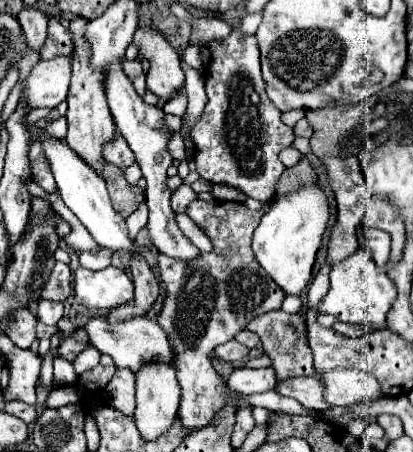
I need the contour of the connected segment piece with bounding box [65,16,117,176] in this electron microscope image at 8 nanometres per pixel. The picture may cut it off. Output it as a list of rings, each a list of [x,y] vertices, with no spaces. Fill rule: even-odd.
[[[81,16],[73,18],[69,24],[69,32],[73,34],[73,78],[67,96],[69,108],[65,118],[69,124],[69,132],[65,142],[79,158],[83,158],[101,176],[103,164],[107,164],[107,160],[103,158],[103,146],[117,136],[117,128],[107,104],[107,96],[103,92],[103,72],[95,72],[95,68],[91,68],[91,48],[87,48],[87,40],[83,40],[85,24],[89,24],[89,20]]]

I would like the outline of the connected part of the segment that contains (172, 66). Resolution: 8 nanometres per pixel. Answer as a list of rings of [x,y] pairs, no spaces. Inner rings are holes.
[[[139,26],[133,42],[139,46],[139,54],[151,62],[147,74],[147,88],[159,98],[171,100],[173,92],[183,86],[183,70],[181,58],[175,48],[153,28]]]

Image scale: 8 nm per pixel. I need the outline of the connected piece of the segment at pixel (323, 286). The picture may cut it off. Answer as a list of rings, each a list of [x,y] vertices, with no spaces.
[[[325,262],[309,286],[309,306],[317,306],[319,300],[323,298],[323,294],[327,294],[327,290],[329,290],[329,270],[331,268],[327,268],[327,266],[329,264]]]

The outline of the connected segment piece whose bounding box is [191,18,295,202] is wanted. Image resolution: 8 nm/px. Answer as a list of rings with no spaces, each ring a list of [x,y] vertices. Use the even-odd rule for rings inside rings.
[[[233,18],[227,20],[231,24],[231,34],[223,40],[213,40],[205,48],[209,50],[209,66],[205,68],[205,90],[207,90],[207,106],[195,126],[191,128],[191,138],[195,144],[195,166],[203,180],[209,180],[211,184],[227,184],[233,188],[239,188],[251,198],[257,198],[261,202],[271,202],[275,196],[275,184],[279,176],[283,174],[285,166],[279,160],[279,152],[293,144],[295,134],[289,126],[281,122],[281,112],[271,104],[265,82],[261,78],[261,66],[259,66],[259,46],[255,36],[243,36],[239,34],[241,20]]]

